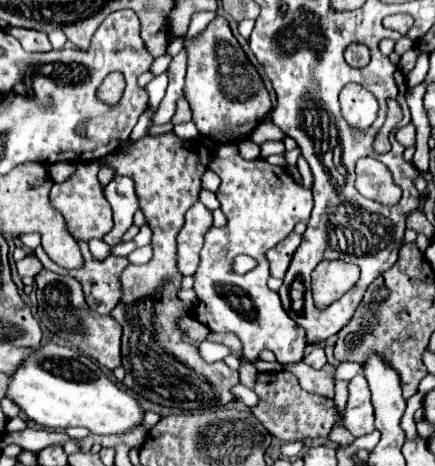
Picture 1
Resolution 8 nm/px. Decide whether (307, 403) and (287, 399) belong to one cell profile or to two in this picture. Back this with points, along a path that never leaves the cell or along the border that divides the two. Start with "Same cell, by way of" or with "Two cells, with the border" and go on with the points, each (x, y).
Same cell, by way of (297, 401)

